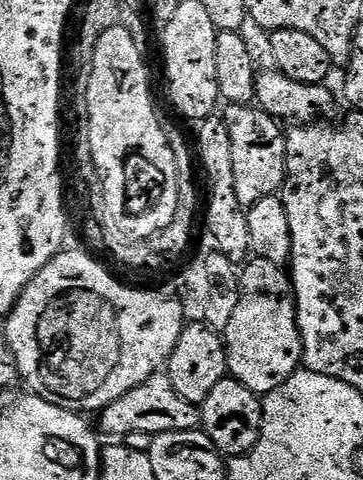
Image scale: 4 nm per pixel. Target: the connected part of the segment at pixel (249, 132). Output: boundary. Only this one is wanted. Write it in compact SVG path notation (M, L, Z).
M227 104L224 116L232 139L232 175L236 175L236 195L247 207L260 199L275 196L286 182L286 133L279 118L257 104Z

